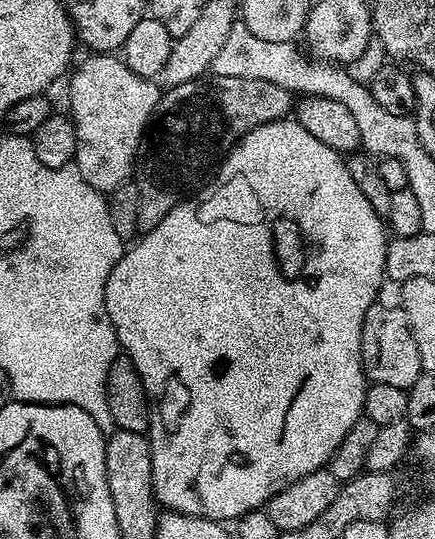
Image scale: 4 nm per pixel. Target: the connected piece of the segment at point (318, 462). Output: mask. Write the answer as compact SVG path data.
M286 118L275 122L267 122L263 126L251 130L238 144L233 146L229 151L229 155L221 161L215 175L206 183L204 188L196 194L182 199L180 204L176 204L171 210L171 214L167 214L167 218L163 218L163 222L159 222L159 226L155 226L155 230L144 233L136 241L137 248L126 247L122 251L119 262L115 262L115 266L107 278L105 309L111 318L111 326L115 326L118 345L123 349L124 355L131 358L131 362L143 382L145 392L149 395L149 430L147 435L151 446L153 495L162 509L170 512L182 512L188 516L202 516L208 520L218 522L235 522L243 514L268 505L269 499L275 494L279 494L279 490L291 486L291 482L295 482L299 478L303 478L307 474L328 465L329 460L339 446L339 442L343 442L347 430L351 430L351 426L355 426L357 418L363 414L367 381L365 371L361 365L361 331L363 330L363 318L367 314L367 310L373 304L378 303L377 291L380 290L381 283L386 283L387 280L385 274L386 243L386 221L379 214L375 214L371 202L367 202L367 197L363 195L363 190L359 190L359 186L355 186L355 178L351 178L351 170L346 157L342 153L331 150L331 146L323 146L323 142L319 142L319 138L315 138L315 134L303 130L303 126L298 124L296 119Z

